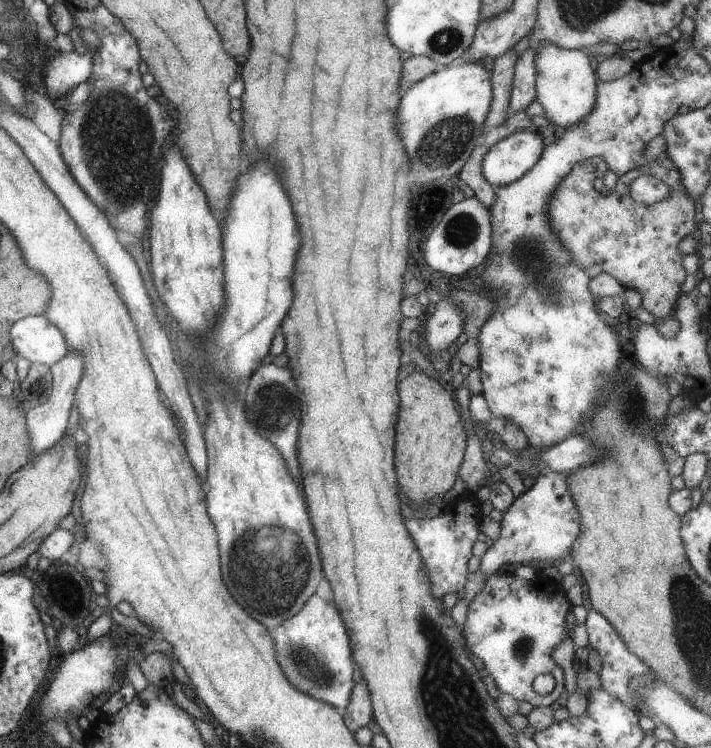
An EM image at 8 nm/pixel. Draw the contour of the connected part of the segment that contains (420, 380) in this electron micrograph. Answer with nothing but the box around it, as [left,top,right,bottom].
[395,369,467,500]

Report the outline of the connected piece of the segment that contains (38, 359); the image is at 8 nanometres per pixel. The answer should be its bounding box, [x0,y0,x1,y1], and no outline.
[9,316,68,364]

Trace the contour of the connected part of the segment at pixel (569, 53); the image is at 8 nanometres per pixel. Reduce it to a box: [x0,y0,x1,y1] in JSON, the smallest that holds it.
[533,42,597,131]

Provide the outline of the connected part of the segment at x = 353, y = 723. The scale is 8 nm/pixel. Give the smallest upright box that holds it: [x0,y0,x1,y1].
[341,680,373,732]

